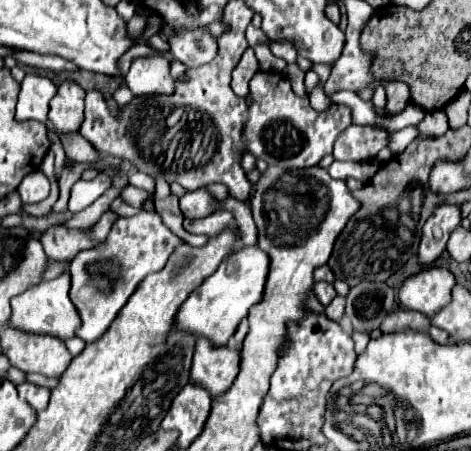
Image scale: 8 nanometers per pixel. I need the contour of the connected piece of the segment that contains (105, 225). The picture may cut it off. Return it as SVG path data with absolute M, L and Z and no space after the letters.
M106 210L102 218L86 232L70 230L64 224L52 224L48 230L40 234L40 242L44 244L50 260L72 260L80 250L90 248L98 240L106 240L114 220L116 214L112 210Z

